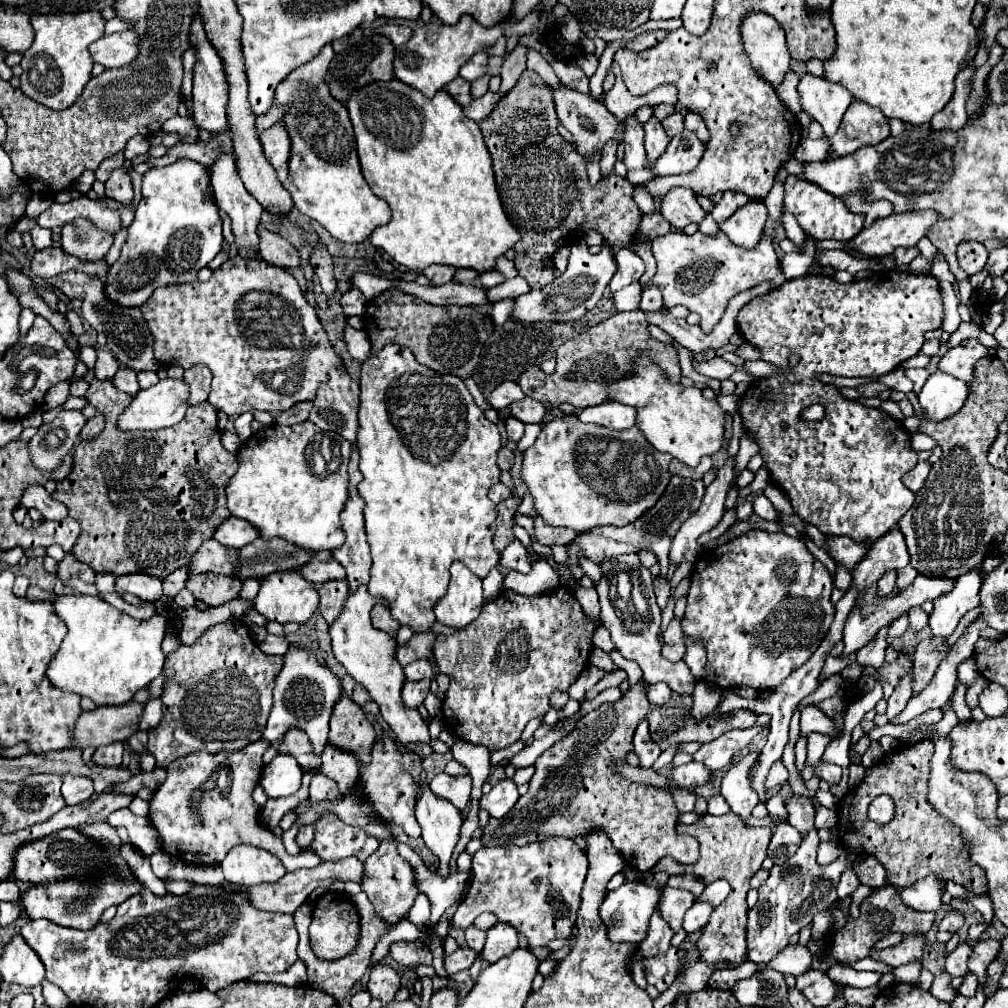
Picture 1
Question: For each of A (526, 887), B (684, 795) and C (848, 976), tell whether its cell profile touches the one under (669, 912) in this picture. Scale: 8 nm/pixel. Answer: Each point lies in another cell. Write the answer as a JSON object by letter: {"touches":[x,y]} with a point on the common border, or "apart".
{"A":"apart","B":"apart","C":"apart"}

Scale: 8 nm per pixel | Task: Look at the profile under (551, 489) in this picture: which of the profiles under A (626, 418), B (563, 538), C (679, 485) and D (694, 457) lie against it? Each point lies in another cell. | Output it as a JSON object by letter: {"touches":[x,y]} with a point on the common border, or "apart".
{"A":{"touches":[604,426]},"B":{"touches":[556,526]},"C":{"touches":[632,519]},"D":{"touches":[650,442]}}

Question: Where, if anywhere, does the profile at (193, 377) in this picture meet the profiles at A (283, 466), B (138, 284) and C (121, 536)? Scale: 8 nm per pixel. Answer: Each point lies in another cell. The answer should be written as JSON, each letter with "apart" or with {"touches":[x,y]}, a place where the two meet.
{"A":"apart","B":"apart","C":{"touches":[197,404]}}

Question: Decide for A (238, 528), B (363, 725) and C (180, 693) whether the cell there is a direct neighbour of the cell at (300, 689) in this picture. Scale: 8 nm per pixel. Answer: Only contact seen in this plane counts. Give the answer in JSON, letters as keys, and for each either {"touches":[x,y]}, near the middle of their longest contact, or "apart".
{"A":"apart","B":{"touches":[330,716]},"C":{"touches":[272,696]}}

